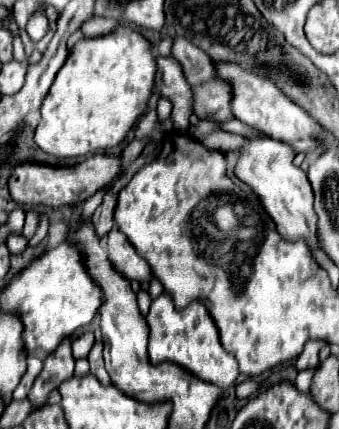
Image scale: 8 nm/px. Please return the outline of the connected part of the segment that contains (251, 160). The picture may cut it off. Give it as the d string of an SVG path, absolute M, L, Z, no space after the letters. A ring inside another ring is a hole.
M248 138L248 142L244 142L238 148L238 152L240 152L240 158L238 158L238 164L234 166L234 176L246 182L256 192L264 210L276 222L278 232L286 240L302 238L306 240L310 248L318 248L316 212L312 208L314 194L312 194L306 172L302 172L300 168L292 164L294 150L288 148L288 144L272 140L272 138Z

